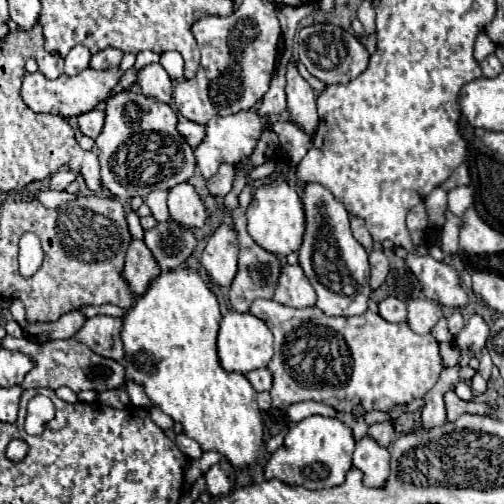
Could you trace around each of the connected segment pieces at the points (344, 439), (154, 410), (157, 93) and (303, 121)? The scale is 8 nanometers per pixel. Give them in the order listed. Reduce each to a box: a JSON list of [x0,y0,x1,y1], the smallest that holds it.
[[264,418,356,490],[150,406,174,430],[138,64,172,104],[286,60,318,134]]

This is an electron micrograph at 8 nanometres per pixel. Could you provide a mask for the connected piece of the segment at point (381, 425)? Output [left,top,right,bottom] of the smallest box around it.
[368,422,396,446]

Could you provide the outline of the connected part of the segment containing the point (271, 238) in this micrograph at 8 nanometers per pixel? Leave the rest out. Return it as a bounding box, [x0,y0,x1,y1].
[246,180,306,260]

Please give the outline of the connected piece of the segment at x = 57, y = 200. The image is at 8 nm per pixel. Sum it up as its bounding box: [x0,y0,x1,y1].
[36,190,77,208]

